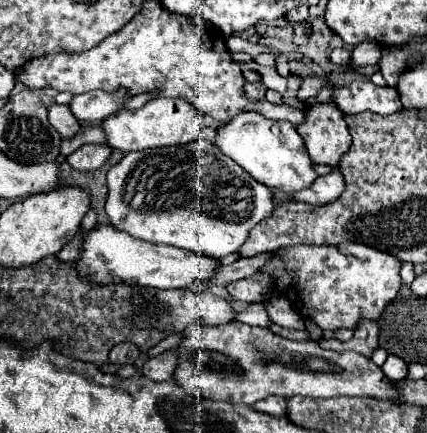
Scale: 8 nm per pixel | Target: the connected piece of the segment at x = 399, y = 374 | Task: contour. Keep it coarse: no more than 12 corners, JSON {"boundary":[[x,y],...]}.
{"boundary":[[389,355],[383,373],[387,379],[399,381],[409,369],[403,359]]}

